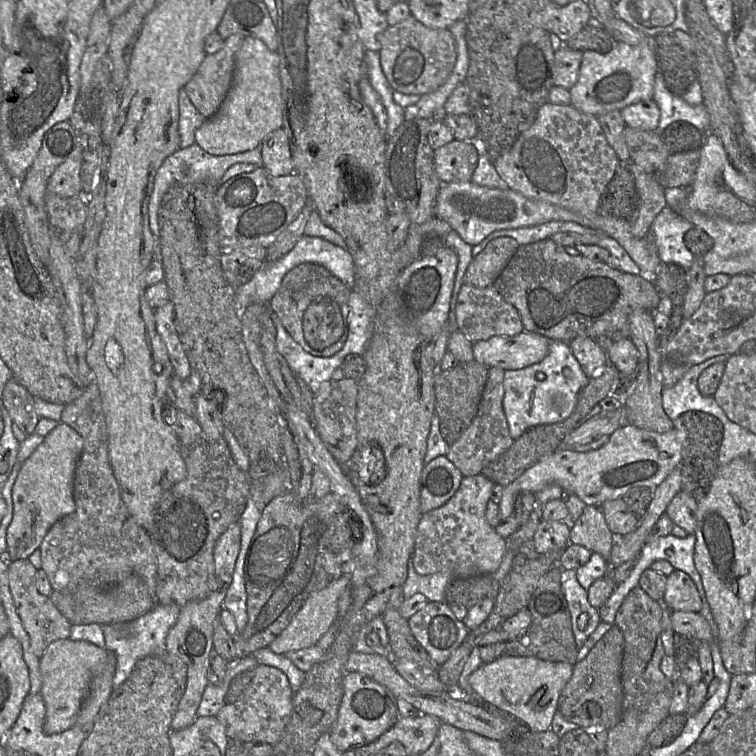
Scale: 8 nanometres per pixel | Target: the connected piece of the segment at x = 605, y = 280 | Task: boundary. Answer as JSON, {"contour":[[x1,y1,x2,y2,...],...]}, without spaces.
{"contour":[[550,238,519,245,492,285,517,309,524,331,563,342,577,337,628,338,630,314,636,309,655,312,661,297,648,275,633,275,583,255,572,256]]}

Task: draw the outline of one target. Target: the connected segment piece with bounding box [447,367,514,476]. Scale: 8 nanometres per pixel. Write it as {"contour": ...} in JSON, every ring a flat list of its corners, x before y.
{"contour":[[490,367,477,413,469,427,450,445,448,459,461,471,463,476,481,474,483,467,505,452,514,442,510,436,508,423,503,410,504,371]]}

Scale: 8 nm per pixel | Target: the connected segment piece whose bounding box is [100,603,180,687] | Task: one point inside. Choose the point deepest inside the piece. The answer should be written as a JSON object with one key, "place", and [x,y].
{"place":[150,631]}

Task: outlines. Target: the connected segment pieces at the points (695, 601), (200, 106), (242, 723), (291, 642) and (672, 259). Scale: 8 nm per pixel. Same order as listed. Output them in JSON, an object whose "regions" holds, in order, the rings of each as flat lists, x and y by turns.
{"regions":[[[675,569,667,576,663,600,671,610,700,612,702,601,691,577,682,570]],[[233,34,223,48,207,54,198,71,184,87,195,108,206,118,216,114,233,80,235,59,246,36]],[[258,664,252,681,240,697,233,703,225,703,216,716,229,739,275,745,281,740,291,716,292,698,293,692,287,676,276,667]],[[343,574,338,579,329,583,325,588,310,593,287,627,268,647,276,654,285,655,289,651,316,645,322,635,326,633,329,627,337,620,339,597,350,585,350,577]],[[668,205,656,216,651,234,662,262,678,264,686,269,692,266,696,256,685,245,684,236,693,227,693,223]]]}

